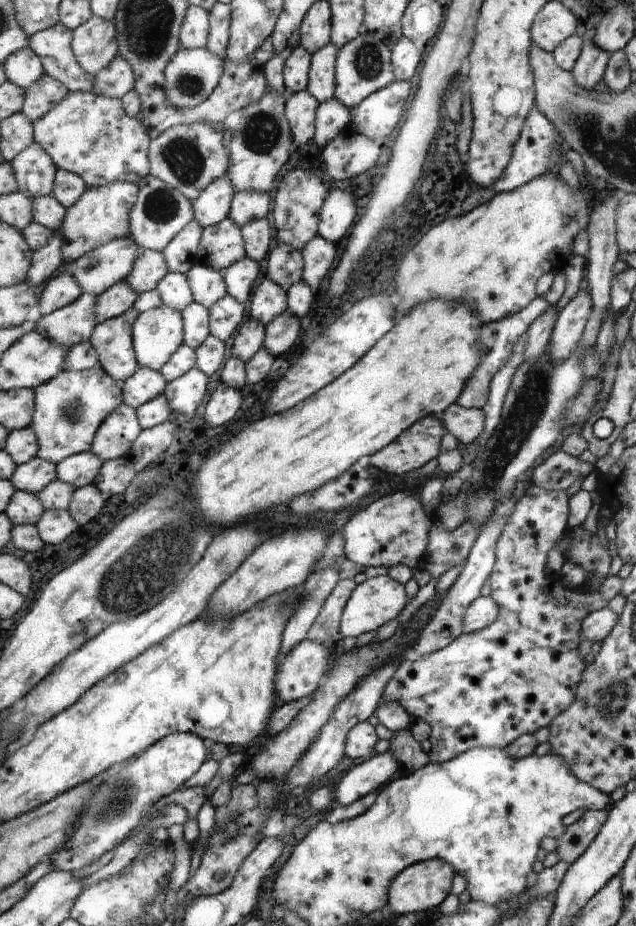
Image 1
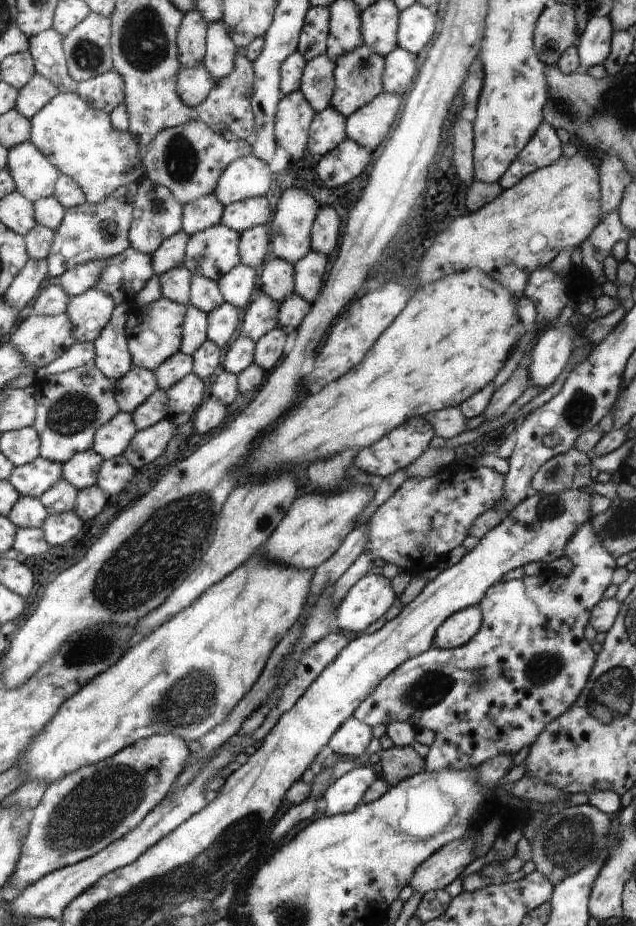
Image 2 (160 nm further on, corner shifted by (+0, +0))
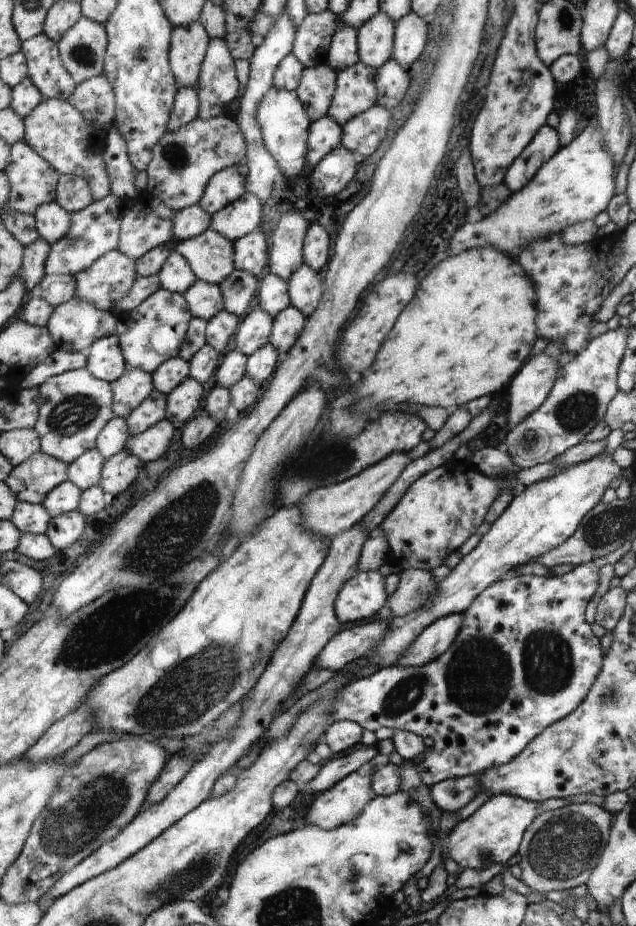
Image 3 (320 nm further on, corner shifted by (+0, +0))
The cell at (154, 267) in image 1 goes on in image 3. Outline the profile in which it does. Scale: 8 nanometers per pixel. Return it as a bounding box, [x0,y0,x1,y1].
[76,249,138,311]

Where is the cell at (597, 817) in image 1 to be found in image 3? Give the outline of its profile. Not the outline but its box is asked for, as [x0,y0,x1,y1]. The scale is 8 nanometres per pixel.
[518,803,613,893]

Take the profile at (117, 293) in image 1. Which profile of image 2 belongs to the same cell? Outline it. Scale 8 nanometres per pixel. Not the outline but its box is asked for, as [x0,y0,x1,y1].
[66,287,117,344]

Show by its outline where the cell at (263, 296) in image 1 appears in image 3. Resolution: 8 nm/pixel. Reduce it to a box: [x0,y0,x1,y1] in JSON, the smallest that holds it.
[233,298,274,357]

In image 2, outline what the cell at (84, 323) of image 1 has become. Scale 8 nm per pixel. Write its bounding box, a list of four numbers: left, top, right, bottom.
[9,315,73,367]

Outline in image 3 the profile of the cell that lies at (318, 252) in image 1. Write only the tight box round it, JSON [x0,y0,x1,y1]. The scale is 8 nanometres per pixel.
[287,264,323,318]

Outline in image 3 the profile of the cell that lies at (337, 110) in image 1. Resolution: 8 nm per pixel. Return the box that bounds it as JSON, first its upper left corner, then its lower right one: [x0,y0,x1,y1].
[308,115,343,167]

